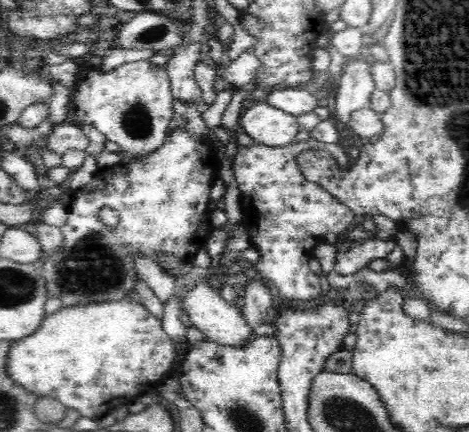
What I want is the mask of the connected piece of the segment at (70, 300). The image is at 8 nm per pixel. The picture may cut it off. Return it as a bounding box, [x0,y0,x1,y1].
[40,126,221,307]

